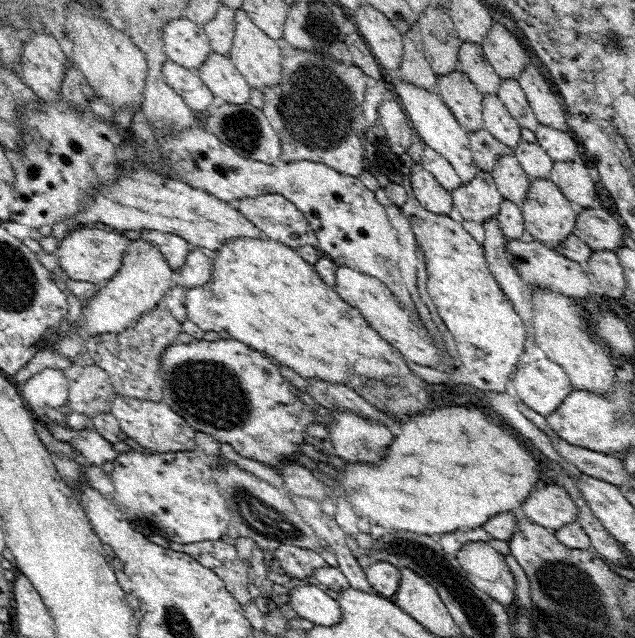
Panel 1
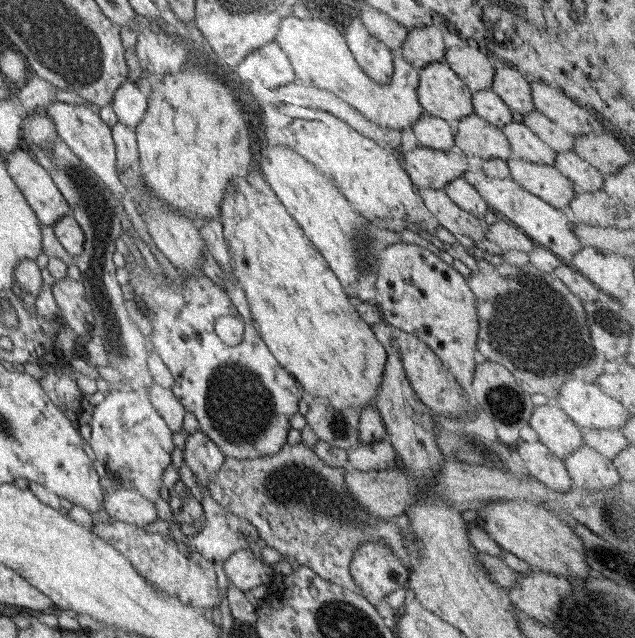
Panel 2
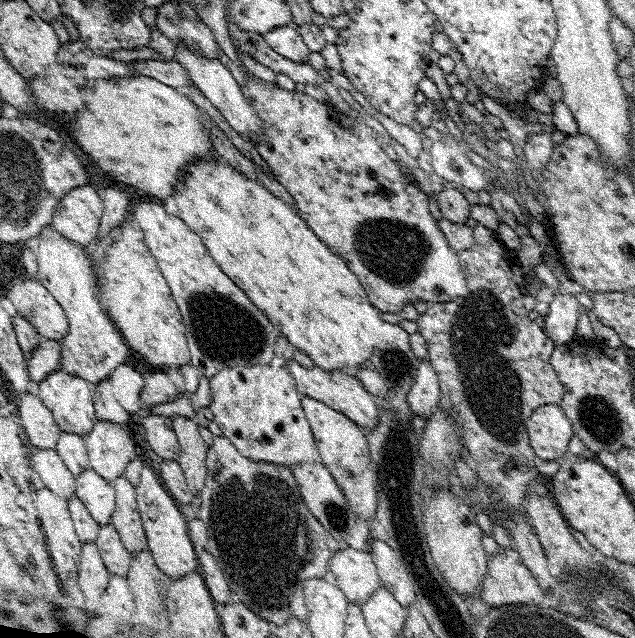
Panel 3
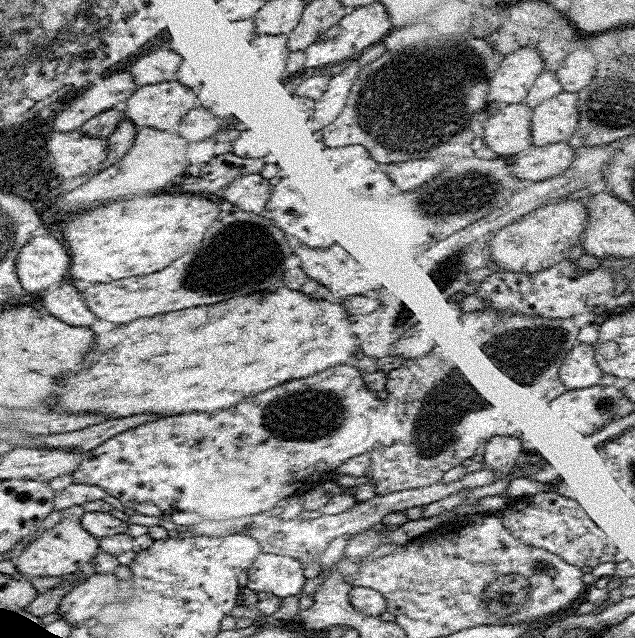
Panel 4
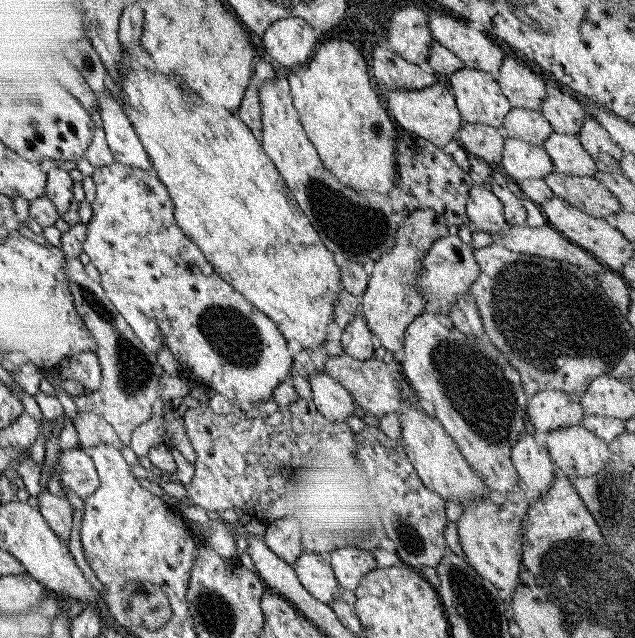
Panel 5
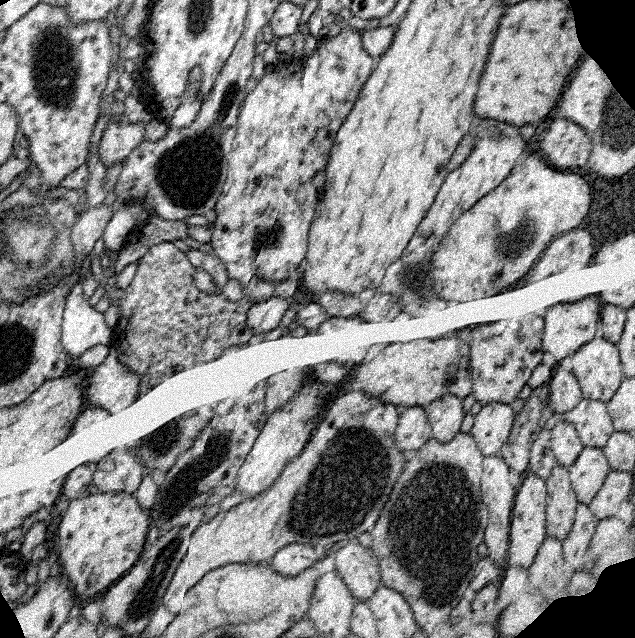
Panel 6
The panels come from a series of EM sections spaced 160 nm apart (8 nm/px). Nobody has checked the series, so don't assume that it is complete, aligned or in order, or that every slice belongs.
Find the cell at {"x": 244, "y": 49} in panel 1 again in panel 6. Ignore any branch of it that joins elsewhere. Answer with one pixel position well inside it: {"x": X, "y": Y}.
{"x": 396, "y": 625}

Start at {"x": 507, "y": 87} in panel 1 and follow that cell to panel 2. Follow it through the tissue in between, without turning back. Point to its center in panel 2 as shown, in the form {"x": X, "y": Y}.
{"x": 561, "y": 142}

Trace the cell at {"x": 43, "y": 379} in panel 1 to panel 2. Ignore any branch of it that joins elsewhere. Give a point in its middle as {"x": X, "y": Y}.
{"x": 243, "y": 569}

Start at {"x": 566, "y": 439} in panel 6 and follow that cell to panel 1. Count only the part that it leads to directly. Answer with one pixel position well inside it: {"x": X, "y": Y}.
{"x": 513, "y": 181}

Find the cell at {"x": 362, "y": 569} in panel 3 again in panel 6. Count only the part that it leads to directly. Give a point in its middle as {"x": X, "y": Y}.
{"x": 356, "y": 565}

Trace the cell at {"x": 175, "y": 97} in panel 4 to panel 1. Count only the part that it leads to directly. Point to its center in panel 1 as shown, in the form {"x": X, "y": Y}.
{"x": 547, "y": 216}

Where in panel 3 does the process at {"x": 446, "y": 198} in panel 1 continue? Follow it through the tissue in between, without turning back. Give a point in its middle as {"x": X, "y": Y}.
{"x": 193, "y": 450}

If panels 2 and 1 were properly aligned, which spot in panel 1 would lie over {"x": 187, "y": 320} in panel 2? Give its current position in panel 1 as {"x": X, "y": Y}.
{"x": 311, "y": 456}

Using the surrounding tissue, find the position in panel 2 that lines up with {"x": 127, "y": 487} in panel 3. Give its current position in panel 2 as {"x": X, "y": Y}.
{"x": 522, "y": 174}

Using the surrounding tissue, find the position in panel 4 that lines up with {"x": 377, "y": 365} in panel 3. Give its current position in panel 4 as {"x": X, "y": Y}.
{"x": 383, "y": 328}

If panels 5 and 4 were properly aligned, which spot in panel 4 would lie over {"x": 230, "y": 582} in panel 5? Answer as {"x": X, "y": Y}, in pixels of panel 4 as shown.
{"x": 514, "y": 512}

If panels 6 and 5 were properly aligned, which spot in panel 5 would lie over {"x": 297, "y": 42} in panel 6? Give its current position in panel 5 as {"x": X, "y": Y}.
{"x": 72, "y": 205}

